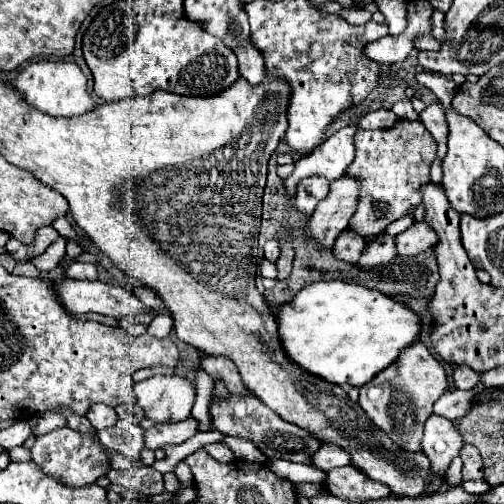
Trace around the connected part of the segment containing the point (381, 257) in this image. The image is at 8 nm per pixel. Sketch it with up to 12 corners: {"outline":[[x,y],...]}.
{"outline":[[395,237],[369,241],[359,259],[365,269],[397,257]]}

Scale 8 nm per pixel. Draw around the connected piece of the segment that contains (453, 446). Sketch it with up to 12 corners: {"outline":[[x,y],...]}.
{"outline":[[431,415],[423,453],[443,477],[465,439],[453,421]]}

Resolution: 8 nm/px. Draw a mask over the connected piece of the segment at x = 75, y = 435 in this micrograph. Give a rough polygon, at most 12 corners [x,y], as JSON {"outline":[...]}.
{"outline":[[59,427],[35,437],[31,461],[67,487],[111,469],[89,433]]}

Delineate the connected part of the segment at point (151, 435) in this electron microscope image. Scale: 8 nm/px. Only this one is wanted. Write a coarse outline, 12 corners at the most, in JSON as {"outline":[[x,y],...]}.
{"outline":[[197,419],[147,429],[145,447],[179,445],[199,433]]}

